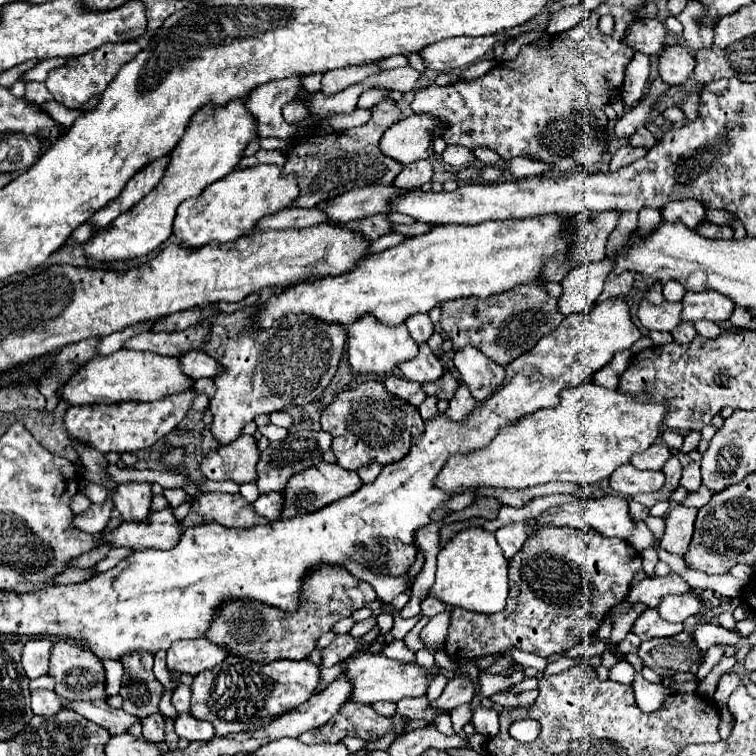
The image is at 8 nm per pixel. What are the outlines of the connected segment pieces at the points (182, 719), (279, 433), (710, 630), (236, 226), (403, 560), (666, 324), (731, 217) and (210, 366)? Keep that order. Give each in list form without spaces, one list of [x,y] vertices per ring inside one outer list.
[[[180,713],[178,719],[174,721],[176,733],[182,739],[188,739],[190,743],[194,741],[210,741],[214,737],[214,727],[208,721],[198,721],[190,713]]]
[[[266,425],[266,427],[258,427],[258,431],[268,439],[268,441],[282,441],[288,431],[282,429],[282,427],[276,427],[276,425]]]
[[[700,623],[694,631],[694,639],[696,639],[696,645],[706,651],[714,645],[736,645],[744,637],[732,629],[726,629],[716,623]]]
[[[264,163],[256,167],[244,167],[244,169],[236,167],[226,177],[208,185],[200,193],[200,197],[188,199],[178,207],[174,219],[174,235],[176,239],[188,243],[190,247],[202,247],[210,241],[228,243],[242,237],[242,233],[248,233],[260,217],[288,207],[294,195],[298,195],[296,181],[292,177],[288,179],[280,177],[278,165]]]
[[[392,543],[388,547],[388,555],[384,555],[384,563],[388,563],[388,575],[406,573],[416,561],[416,547],[404,547],[404,543]]]
[[[644,299],[638,309],[638,319],[646,329],[674,331],[682,321],[682,303],[664,301],[662,305],[652,305],[650,301]]]
[[[708,209],[706,219],[710,223],[716,223],[716,225],[728,225],[730,221],[738,221],[738,217],[726,209]]]
[[[196,351],[196,353],[188,353],[184,357],[180,357],[180,363],[184,367],[184,373],[186,375],[192,375],[192,379],[202,379],[202,377],[216,377],[222,367],[216,359],[208,357],[206,353],[202,351]]]

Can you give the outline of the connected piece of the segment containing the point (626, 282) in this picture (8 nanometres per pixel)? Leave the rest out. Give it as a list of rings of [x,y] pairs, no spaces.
[[[630,271],[610,273],[608,279],[606,279],[606,285],[604,285],[604,291],[600,293],[598,301],[606,301],[606,299],[612,299],[612,297],[626,295],[630,291],[632,283],[634,283],[634,273],[630,273]]]

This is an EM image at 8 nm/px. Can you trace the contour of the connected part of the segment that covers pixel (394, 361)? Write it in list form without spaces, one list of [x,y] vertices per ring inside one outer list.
[[[364,315],[364,319],[358,319],[346,331],[348,331],[348,349],[346,349],[348,365],[354,377],[392,373],[400,363],[418,355],[418,343],[408,335],[408,329],[404,323],[400,327],[388,327],[380,323],[376,317]]]

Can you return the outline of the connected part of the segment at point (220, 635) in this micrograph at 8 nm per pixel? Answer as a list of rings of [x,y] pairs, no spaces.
[[[328,567],[328,571],[320,571],[320,575],[308,583],[308,607],[300,607],[300,611],[288,615],[274,607],[264,607],[262,603],[228,603],[206,637],[216,643],[228,643],[232,655],[258,663],[270,663],[272,659],[306,659],[316,649],[318,639],[330,631],[336,621],[350,617],[356,609],[366,607],[374,599],[376,591],[370,583],[356,579],[342,567]]]

